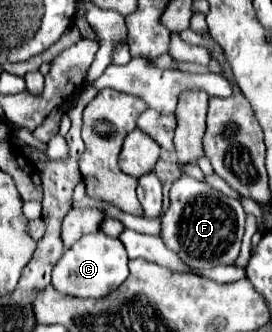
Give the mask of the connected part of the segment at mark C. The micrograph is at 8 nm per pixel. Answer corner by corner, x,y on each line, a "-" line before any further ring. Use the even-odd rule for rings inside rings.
102,231
84,235
70,249
64,251
52,271
52,287
72,297
106,297
118,289
128,277
128,255
120,239
108,237

